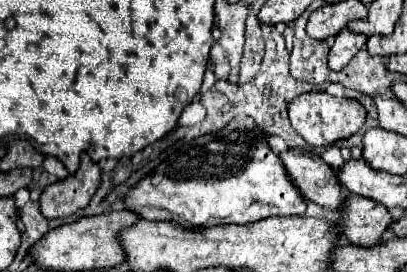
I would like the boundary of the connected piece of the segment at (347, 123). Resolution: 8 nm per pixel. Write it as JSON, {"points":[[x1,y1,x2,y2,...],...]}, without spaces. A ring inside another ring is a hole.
{"points":[[305,92,287,104,289,120,295,132,311,146,329,146,337,140,349,138,365,122,365,108,353,98,335,98,327,92]]}

